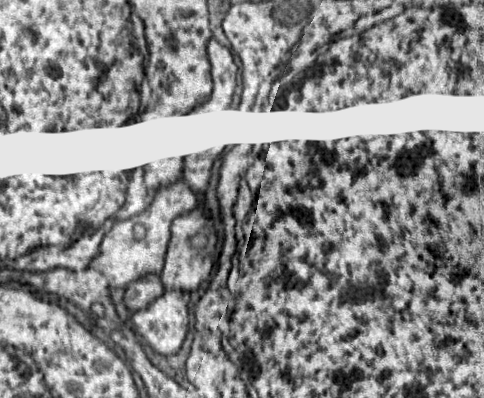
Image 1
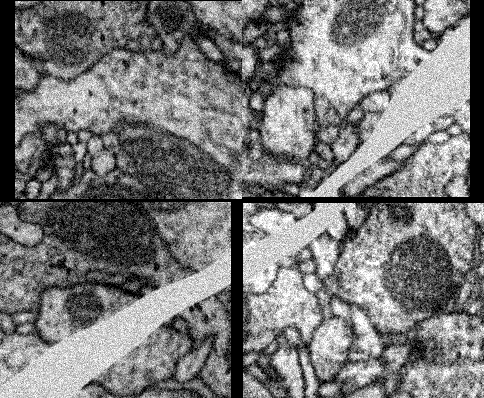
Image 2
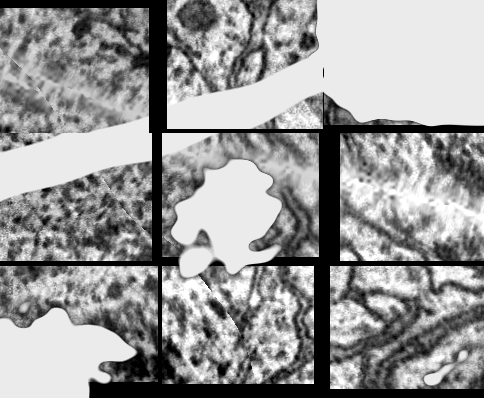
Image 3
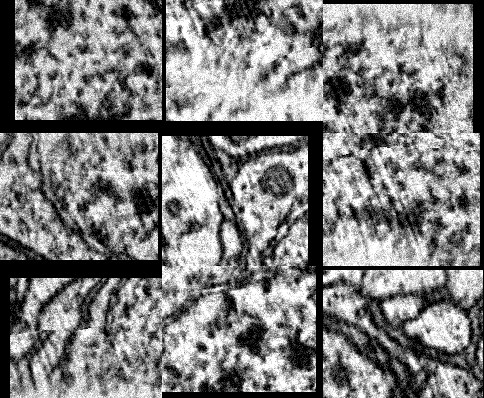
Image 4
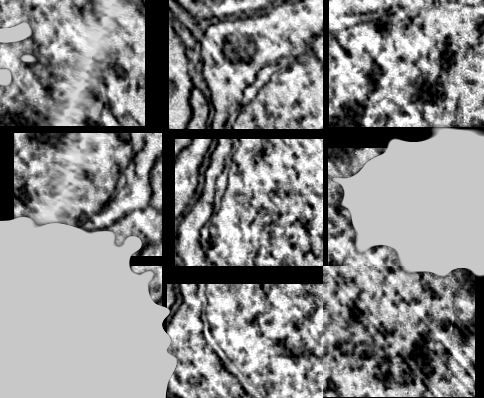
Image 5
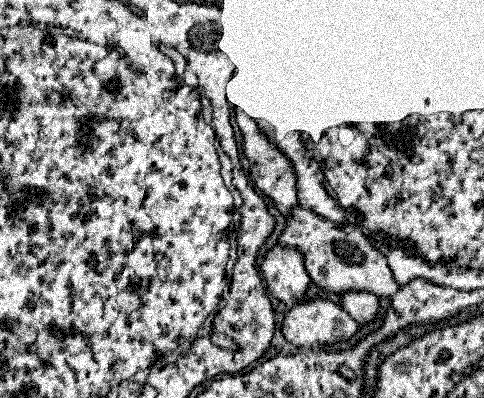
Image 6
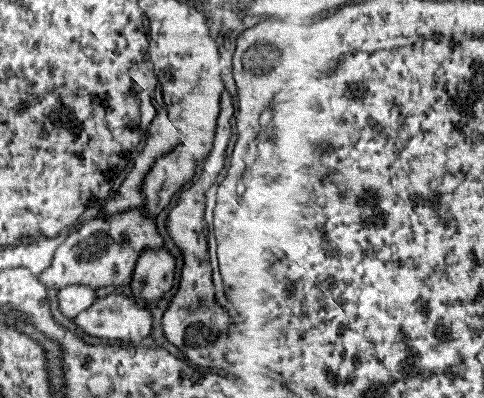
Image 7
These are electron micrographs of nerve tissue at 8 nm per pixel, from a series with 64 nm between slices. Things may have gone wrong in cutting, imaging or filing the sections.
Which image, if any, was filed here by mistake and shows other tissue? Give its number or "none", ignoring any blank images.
2

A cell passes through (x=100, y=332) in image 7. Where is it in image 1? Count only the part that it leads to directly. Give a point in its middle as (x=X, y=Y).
(x=162, y=328)

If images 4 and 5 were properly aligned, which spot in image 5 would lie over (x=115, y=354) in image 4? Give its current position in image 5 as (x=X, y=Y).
(x=263, y=214)

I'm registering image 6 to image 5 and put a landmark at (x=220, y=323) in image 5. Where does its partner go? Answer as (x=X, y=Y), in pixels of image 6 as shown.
(x=211, y=287)

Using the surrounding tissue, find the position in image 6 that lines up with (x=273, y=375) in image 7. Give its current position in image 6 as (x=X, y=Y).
(x=163, y=362)

